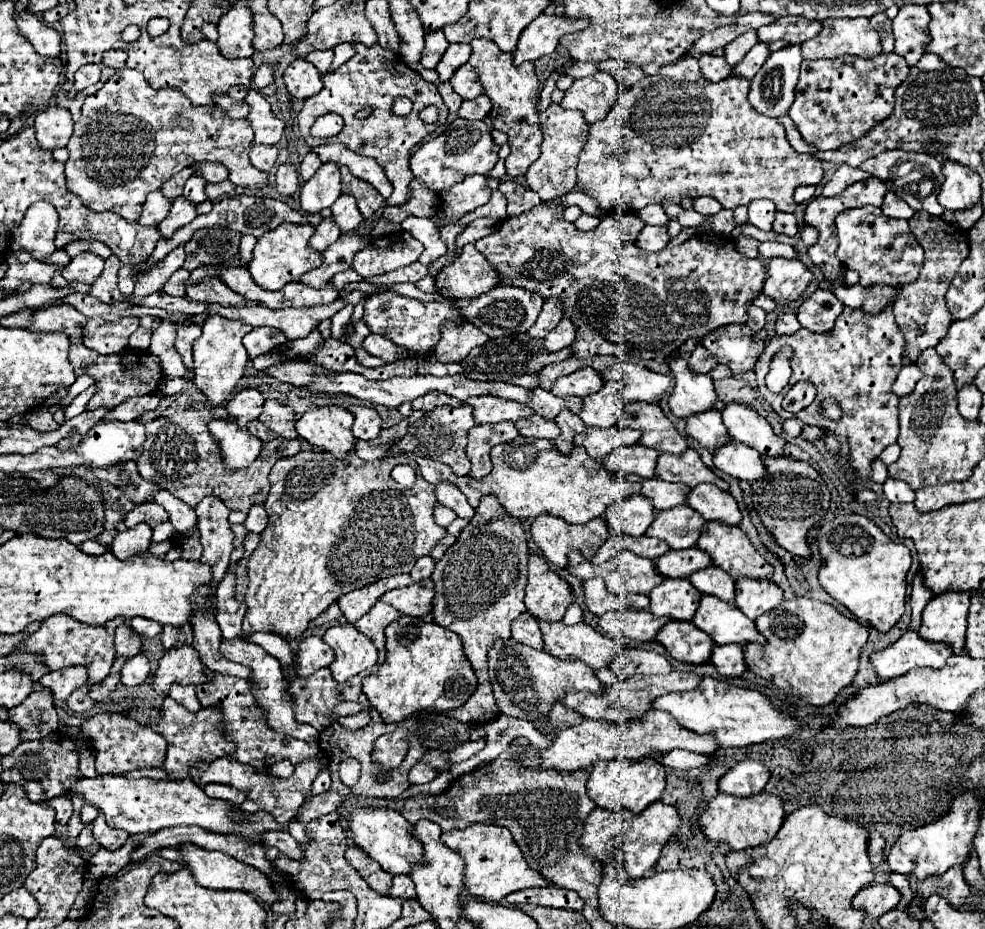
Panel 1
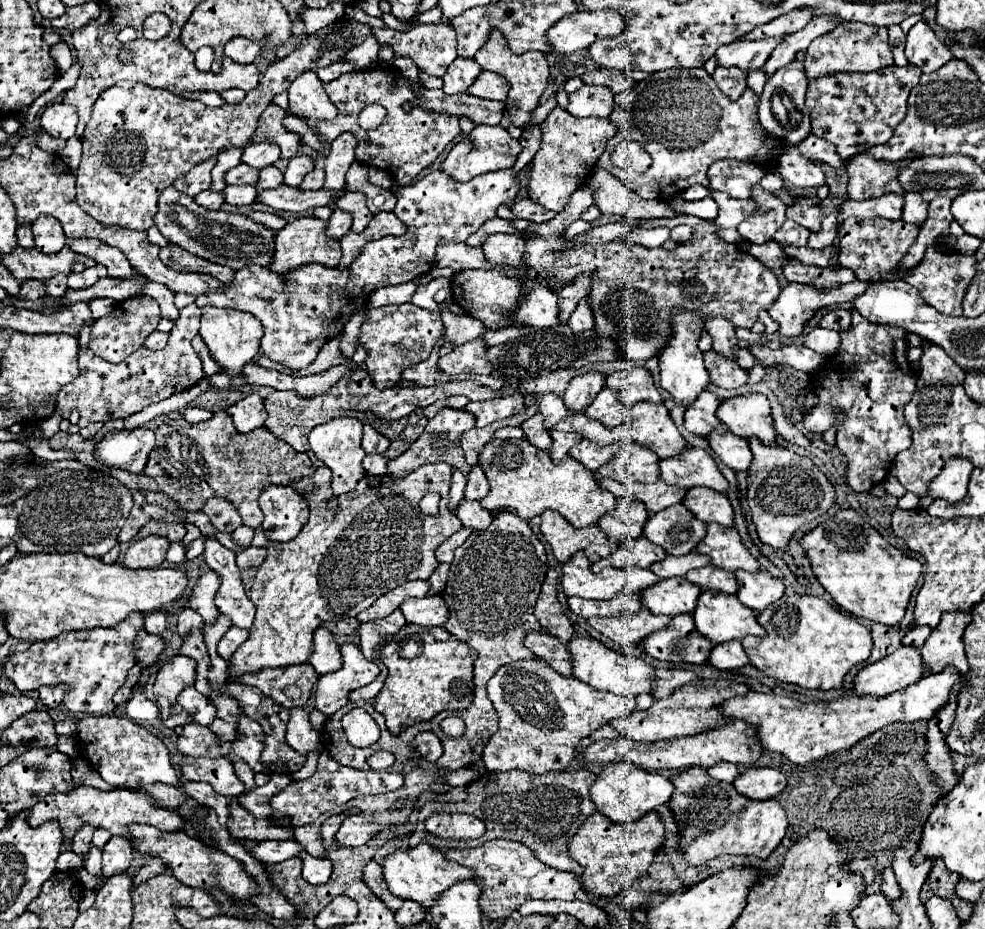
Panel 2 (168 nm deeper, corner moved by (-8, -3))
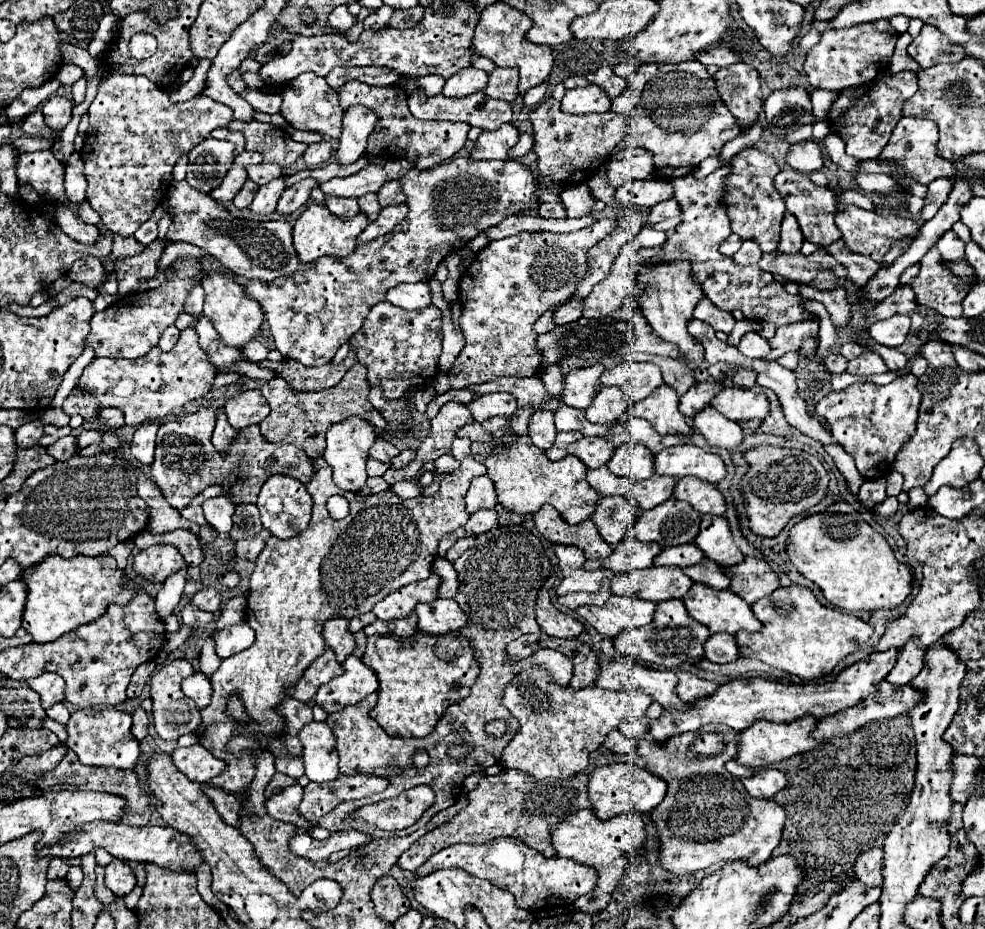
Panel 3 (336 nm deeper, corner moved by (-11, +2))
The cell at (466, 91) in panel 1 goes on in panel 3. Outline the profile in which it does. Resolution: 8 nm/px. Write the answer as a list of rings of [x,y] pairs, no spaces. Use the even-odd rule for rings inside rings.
[[[496,67],[490,73],[490,81],[488,81],[484,93],[488,93],[494,99],[514,101],[520,93],[518,91],[518,71],[516,71],[516,67],[506,67],[506,69]]]

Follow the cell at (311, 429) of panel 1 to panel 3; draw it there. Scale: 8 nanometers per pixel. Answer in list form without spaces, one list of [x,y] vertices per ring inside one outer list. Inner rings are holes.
[[[350,417],[342,423],[336,423],[334,427],[328,429],[326,433],[326,451],[324,451],[324,461],[332,467],[334,471],[334,483],[342,489],[342,491],[358,491],[366,485],[366,459],[368,459],[368,451],[372,447],[376,439],[376,431],[374,427],[360,419],[360,417]]]

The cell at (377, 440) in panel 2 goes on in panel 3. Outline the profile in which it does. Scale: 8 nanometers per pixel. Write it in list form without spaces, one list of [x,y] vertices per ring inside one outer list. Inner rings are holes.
[[[378,437],[374,441],[372,449],[370,449],[370,457],[376,459],[376,461],[380,461],[380,463],[386,463],[386,465],[390,465],[392,463],[392,457],[396,457],[398,453],[400,453],[398,447],[394,447],[390,441],[386,441],[382,437]]]

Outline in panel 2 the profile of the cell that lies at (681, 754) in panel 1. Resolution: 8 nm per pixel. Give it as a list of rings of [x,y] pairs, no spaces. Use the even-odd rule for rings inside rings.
[[[719,762],[715,766],[707,768],[709,776],[715,780],[723,780],[723,782],[733,782],[739,776],[739,770],[735,764],[727,764],[727,762]]]

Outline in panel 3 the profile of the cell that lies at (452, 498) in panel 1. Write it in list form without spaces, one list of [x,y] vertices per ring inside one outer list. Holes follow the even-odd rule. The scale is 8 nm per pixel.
[[[484,509],[484,511],[476,511],[474,515],[470,515],[464,529],[466,529],[466,535],[476,537],[476,535],[482,535],[484,531],[490,531],[496,525],[498,525],[496,509]]]

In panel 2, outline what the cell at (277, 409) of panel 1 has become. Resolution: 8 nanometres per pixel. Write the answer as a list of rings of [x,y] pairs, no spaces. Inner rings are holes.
[[[353,370],[351,376],[341,378],[331,392],[327,394],[319,394],[313,398],[303,398],[299,394],[293,392],[273,392],[271,396],[265,398],[265,410],[267,410],[267,420],[265,420],[265,428],[271,430],[277,438],[285,440],[287,444],[291,444],[297,452],[307,452],[309,450],[309,442],[307,436],[311,432],[311,428],[325,424],[333,418],[339,418],[341,412],[345,410],[361,410],[361,412],[373,412],[385,420],[397,420],[397,418],[405,418],[409,416],[415,408],[425,408],[429,404],[433,404],[435,400],[443,398],[443,396],[467,396],[469,400],[489,400],[495,398],[495,392],[491,388],[479,386],[477,382],[447,382],[447,384],[435,384],[435,386],[415,386],[415,388],[385,388],[379,390],[377,386],[373,386],[373,382],[369,380],[369,374],[365,370]]]

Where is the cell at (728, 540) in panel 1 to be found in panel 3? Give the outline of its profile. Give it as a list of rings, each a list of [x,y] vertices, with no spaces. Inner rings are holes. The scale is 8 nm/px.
[[[702,515],[696,545],[702,549],[702,553],[708,559],[716,561],[722,567],[732,567],[732,565],[744,561],[744,555],[736,549],[734,541],[732,541],[732,533],[730,533],[728,521],[724,517]]]

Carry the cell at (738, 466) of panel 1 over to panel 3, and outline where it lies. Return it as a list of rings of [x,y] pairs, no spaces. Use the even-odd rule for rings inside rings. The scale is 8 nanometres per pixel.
[[[710,405],[704,411],[700,411],[700,415],[694,417],[692,425],[698,433],[706,437],[706,441],[712,447],[720,447],[728,451],[734,451],[742,443],[742,437],[744,437],[742,429],[734,421],[726,419]]]

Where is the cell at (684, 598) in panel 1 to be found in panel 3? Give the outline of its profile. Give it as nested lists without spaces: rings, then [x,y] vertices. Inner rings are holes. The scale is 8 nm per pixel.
[[[650,567],[614,575],[610,589],[616,595],[634,595],[646,601],[682,599],[692,587],[692,579],[678,567]]]

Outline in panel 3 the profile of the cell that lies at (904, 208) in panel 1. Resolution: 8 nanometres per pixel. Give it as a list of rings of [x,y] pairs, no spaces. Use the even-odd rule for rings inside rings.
[[[936,179],[928,185],[928,197],[924,201],[924,209],[920,211],[922,219],[928,221],[934,217],[934,213],[942,207],[944,199],[948,199],[948,191],[952,191],[954,179]]]

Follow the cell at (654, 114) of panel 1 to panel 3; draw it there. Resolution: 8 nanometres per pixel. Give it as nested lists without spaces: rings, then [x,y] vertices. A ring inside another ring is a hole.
[[[684,61],[684,63],[646,63],[640,65],[636,71],[632,71],[630,79],[626,81],[624,91],[612,99],[614,113],[624,115],[628,131],[624,141],[616,147],[614,153],[622,151],[626,145],[638,145],[648,149],[654,155],[654,165],[658,179],[672,181],[682,175],[690,175],[696,171],[696,167],[710,155],[720,155],[724,143],[732,141],[738,135],[738,125],[728,107],[720,101],[720,95],[716,93],[714,81],[708,75],[706,67],[702,67],[696,61]]]

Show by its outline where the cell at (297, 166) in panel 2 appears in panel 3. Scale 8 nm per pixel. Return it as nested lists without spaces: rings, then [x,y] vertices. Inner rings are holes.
[[[320,141],[320,143],[316,143],[316,145],[308,145],[306,151],[304,151],[304,155],[302,155],[304,163],[310,165],[310,167],[322,165],[322,163],[326,163],[330,157],[332,157],[332,145],[330,145],[330,141]]]

